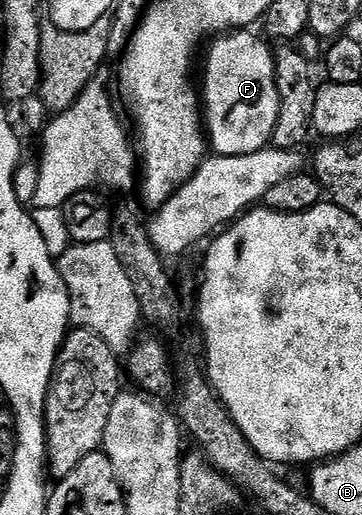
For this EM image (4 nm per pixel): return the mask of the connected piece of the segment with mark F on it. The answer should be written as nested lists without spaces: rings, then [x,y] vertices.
[[[233,30],[228,34],[218,35],[208,45],[210,48],[209,57],[205,60],[205,88],[203,84],[203,124],[207,129],[208,143],[218,156],[251,154],[266,147],[273,139],[275,122],[279,118],[279,90],[275,86],[273,65],[275,52],[272,47],[268,48],[270,45],[260,35],[252,36],[251,33],[249,30]]]

